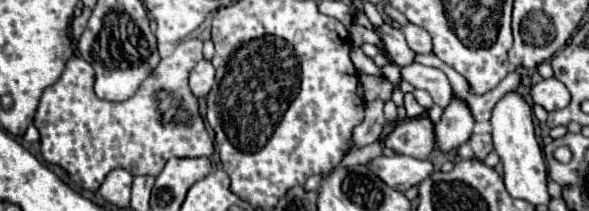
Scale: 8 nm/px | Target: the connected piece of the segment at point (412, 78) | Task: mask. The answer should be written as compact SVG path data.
M412 62L404 68L400 68L400 74L402 74L402 80L410 82L414 88L422 88L422 90L430 92L434 104L438 104L442 108L446 108L446 104L450 104L452 88L450 88L446 74L440 72L438 68L430 68L430 66Z

